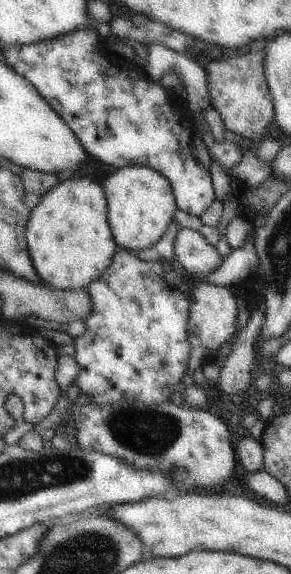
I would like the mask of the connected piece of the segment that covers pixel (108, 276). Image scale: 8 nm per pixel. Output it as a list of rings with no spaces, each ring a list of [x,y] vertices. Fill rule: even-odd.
[[[118,249],[110,267],[88,287],[92,313],[85,321],[86,333],[73,341],[77,348],[74,359],[80,371],[70,386],[72,395],[88,395],[94,407],[110,406],[123,400],[140,401],[146,405],[168,402],[172,393],[180,388],[179,381],[186,374],[190,359],[186,323],[190,317],[194,286],[194,277],[178,263],[178,259],[143,261],[132,251]]]

